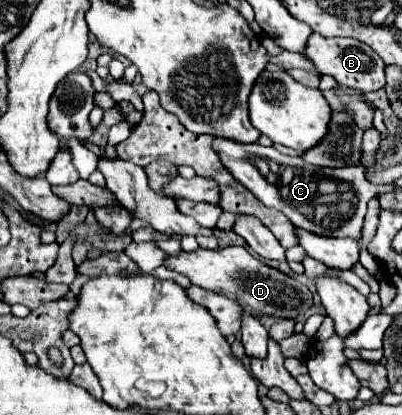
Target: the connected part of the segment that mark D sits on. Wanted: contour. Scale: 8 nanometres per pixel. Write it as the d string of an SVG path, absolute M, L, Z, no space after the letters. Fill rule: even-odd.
M227 246L221 250L203 250L179 252L177 256L167 256L163 262L165 268L175 270L191 280L191 284L205 290L223 294L243 306L245 312L253 316L275 316L275 318L299 318L309 306L313 306L313 296L307 286L299 284L291 276L265 266L261 260L253 258L241 246Z

